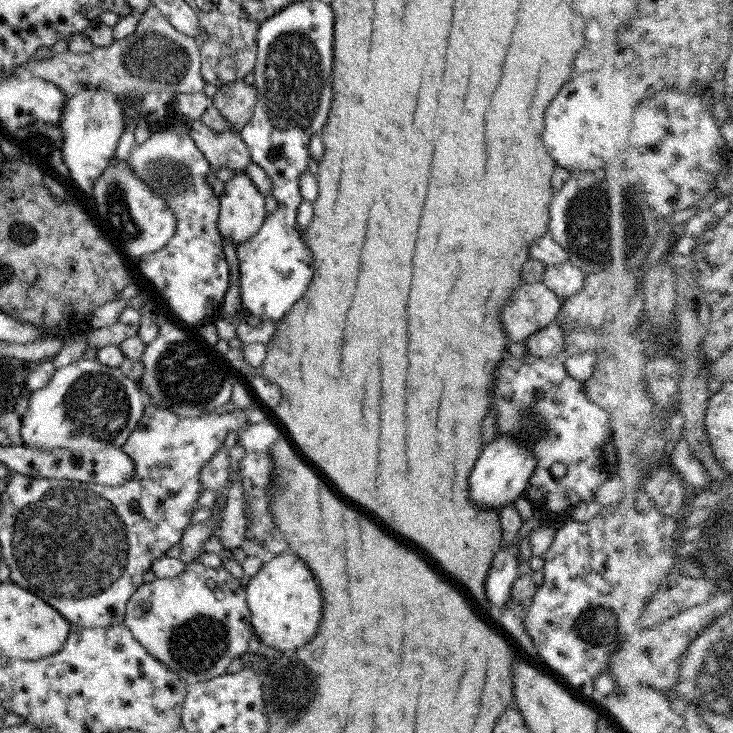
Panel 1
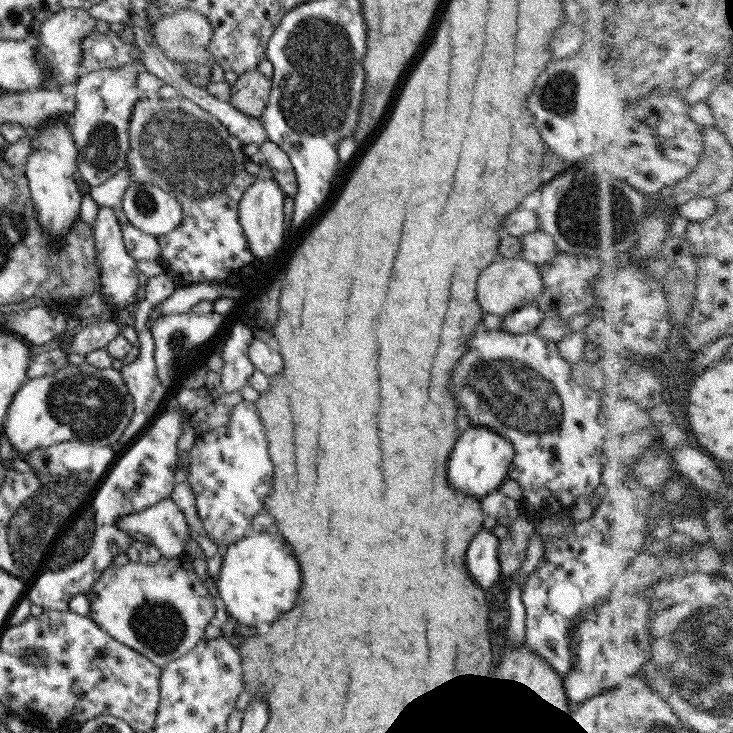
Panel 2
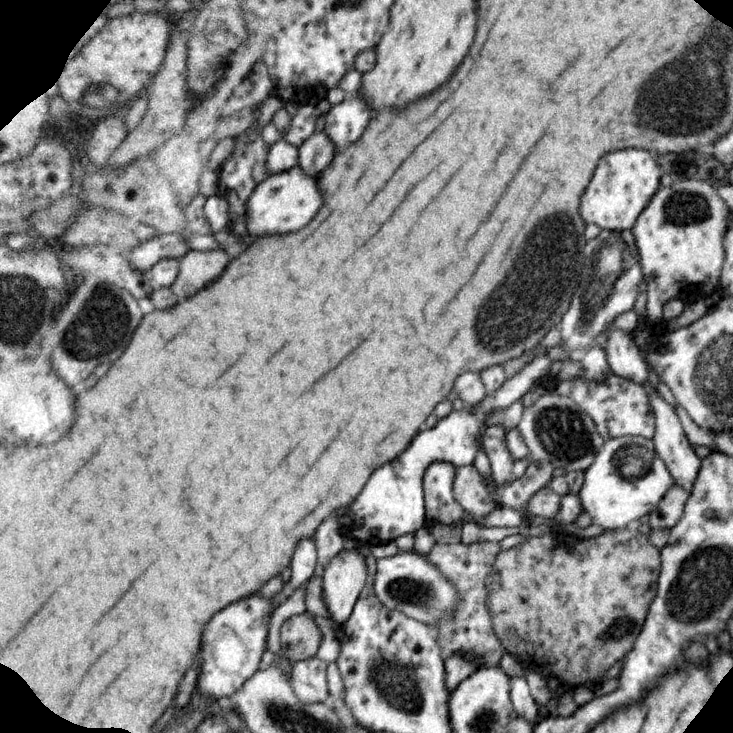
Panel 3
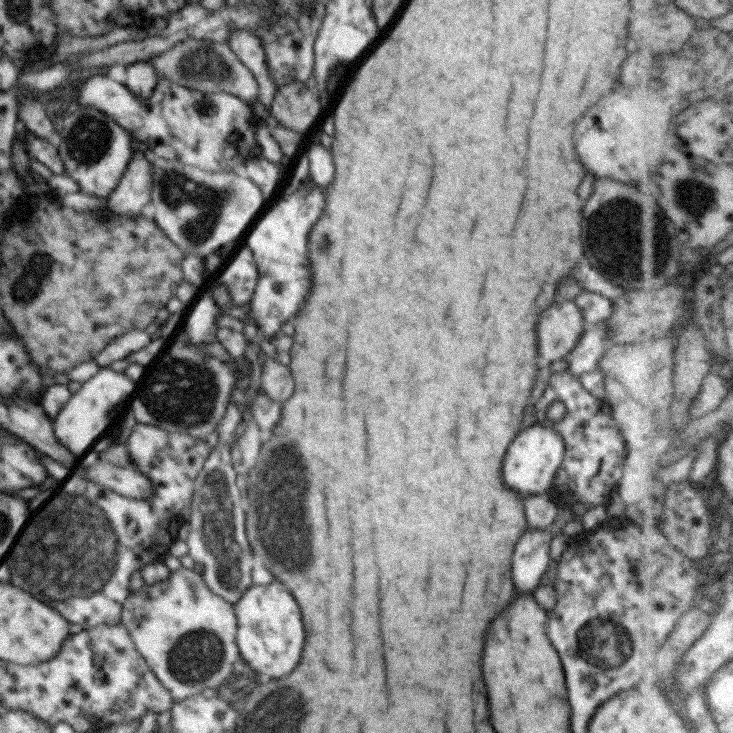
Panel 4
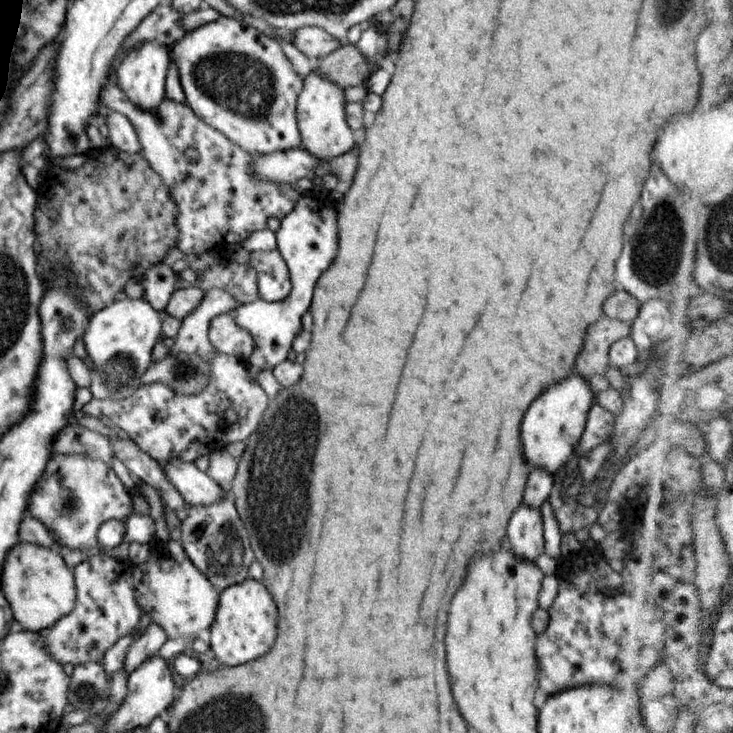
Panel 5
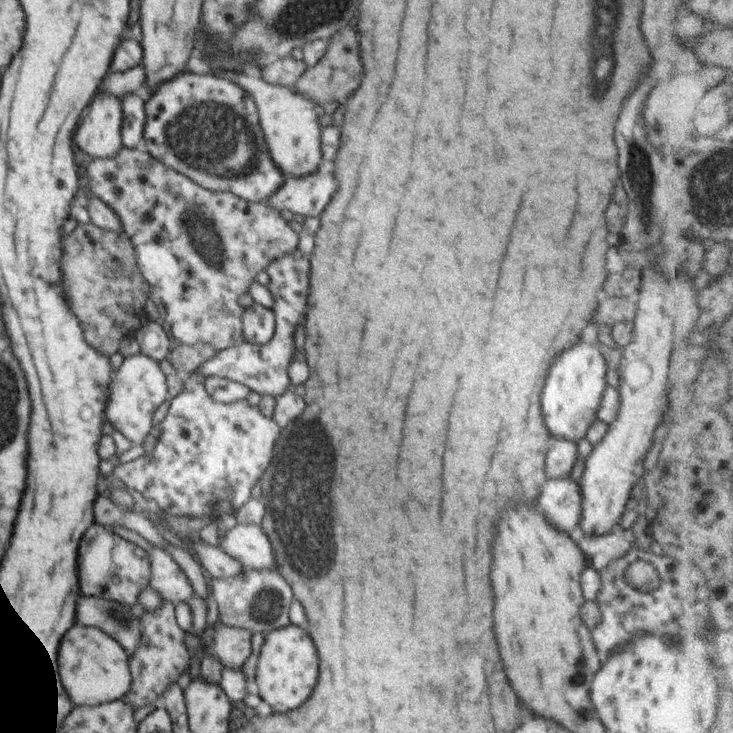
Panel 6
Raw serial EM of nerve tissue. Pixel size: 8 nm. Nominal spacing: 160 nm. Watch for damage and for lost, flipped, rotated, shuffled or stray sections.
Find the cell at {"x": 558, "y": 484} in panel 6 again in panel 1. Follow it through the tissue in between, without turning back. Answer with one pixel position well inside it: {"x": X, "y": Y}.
{"x": 505, "y": 571}

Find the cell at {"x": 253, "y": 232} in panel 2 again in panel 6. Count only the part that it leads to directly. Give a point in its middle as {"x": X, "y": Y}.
{"x": 289, "y": 122}

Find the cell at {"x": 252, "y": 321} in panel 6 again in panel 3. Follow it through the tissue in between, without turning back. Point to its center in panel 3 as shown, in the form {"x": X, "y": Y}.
{"x": 440, "y": 507}

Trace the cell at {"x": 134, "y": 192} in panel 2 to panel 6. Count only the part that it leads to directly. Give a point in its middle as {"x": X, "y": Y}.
{"x": 307, "y": 197}

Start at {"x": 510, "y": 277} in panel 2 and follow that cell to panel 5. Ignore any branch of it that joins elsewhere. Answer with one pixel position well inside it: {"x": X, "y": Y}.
{"x": 593, "y": 359}

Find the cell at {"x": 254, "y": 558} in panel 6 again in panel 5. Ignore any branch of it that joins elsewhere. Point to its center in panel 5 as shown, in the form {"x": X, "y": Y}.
{"x": 199, "y": 489}

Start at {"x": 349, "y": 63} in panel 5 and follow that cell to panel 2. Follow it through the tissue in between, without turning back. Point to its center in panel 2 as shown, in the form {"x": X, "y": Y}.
{"x": 250, "y": 92}

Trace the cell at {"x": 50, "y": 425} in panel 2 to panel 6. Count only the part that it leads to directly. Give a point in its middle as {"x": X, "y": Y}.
{"x": 138, "y": 389}

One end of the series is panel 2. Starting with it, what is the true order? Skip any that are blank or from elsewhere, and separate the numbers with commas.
2, 1, 4, 3, 5, 6

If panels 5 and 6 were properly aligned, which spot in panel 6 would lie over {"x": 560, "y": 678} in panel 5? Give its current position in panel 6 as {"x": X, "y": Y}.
{"x": 621, "y": 664}

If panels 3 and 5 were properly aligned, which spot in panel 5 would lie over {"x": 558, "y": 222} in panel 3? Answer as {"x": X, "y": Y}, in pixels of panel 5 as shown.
{"x": 292, "y": 561}

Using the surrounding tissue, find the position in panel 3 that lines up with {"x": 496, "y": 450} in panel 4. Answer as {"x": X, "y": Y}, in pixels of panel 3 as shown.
{"x": 324, "y": 209}

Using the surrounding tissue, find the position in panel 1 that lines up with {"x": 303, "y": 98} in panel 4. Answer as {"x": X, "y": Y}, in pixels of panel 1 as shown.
{"x": 243, "y": 79}

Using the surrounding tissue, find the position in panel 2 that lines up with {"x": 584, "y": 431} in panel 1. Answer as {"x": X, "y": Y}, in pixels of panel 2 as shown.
{"x": 571, "y": 406}

